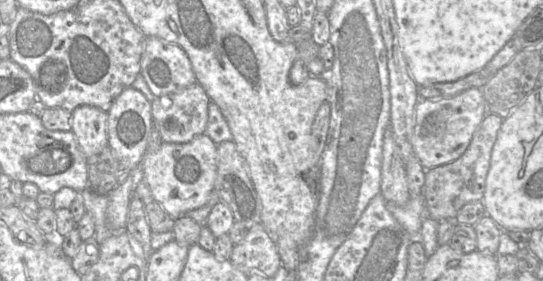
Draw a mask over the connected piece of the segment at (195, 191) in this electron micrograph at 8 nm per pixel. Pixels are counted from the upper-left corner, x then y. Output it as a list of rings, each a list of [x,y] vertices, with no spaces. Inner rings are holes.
[[[205,133],[188,143],[162,142],[158,150],[146,152],[141,167],[154,198],[173,219],[179,219],[208,201],[217,176],[217,145]]]

